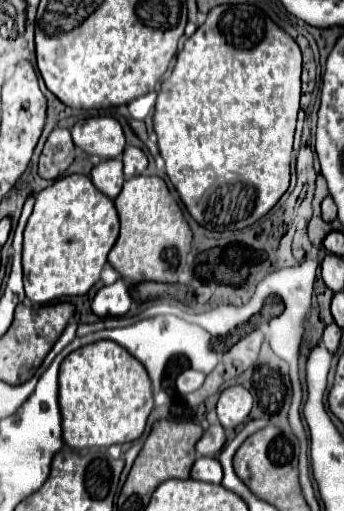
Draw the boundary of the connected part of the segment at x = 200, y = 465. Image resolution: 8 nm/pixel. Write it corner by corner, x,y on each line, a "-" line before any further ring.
199,457
191,469
191,477
207,483
221,483
223,469
217,457

